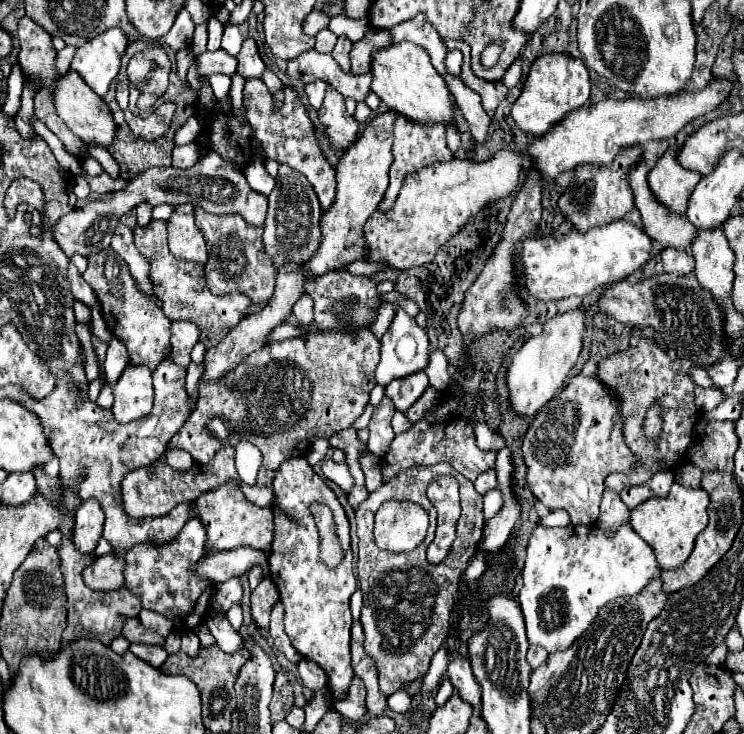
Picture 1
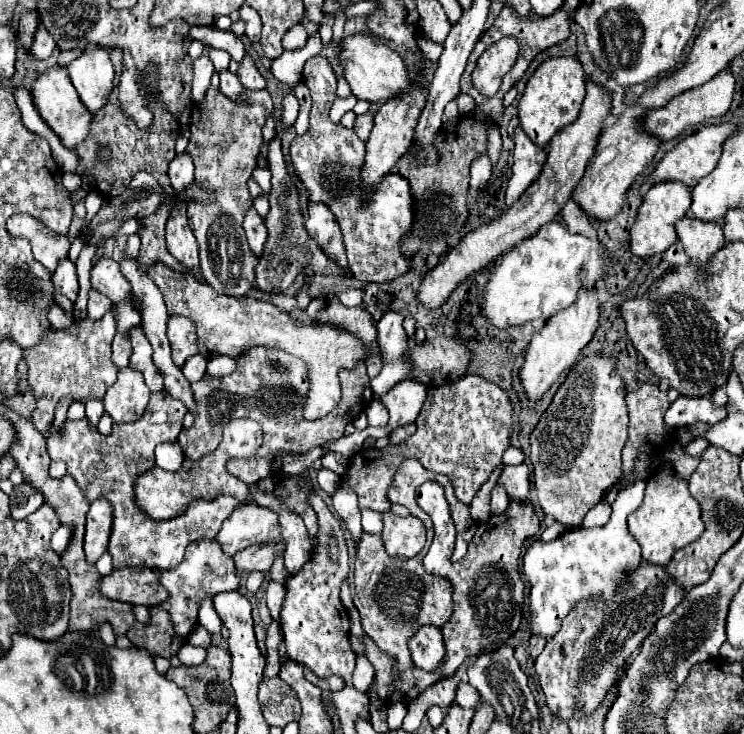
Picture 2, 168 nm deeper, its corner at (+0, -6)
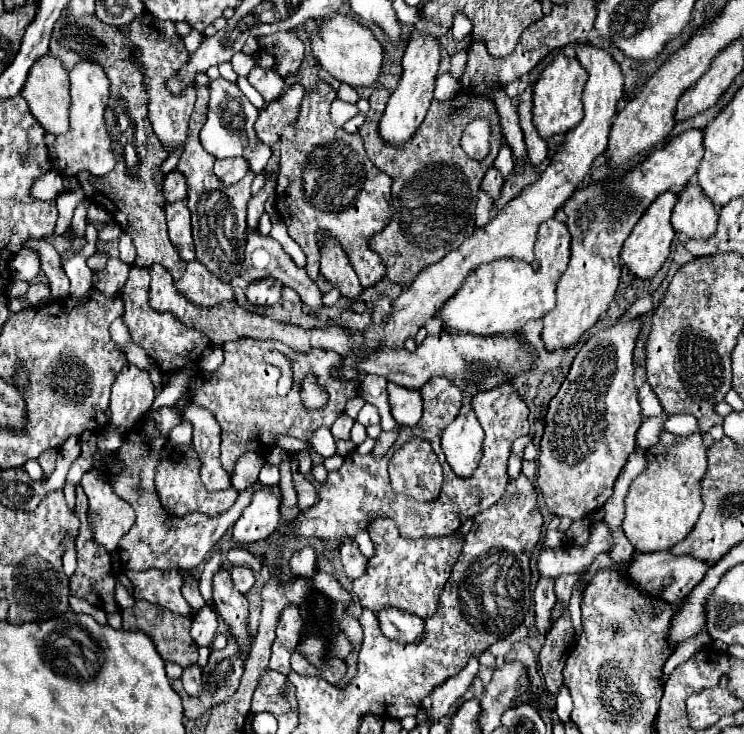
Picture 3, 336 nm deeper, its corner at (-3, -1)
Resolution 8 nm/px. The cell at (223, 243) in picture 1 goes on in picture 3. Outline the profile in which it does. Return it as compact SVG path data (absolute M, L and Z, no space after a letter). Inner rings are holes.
M199 85L195 111L193 111L191 123L189 123L189 135L185 141L185 151L181 155L181 161L177 163L177 171L181 171L187 177L187 185L189 185L187 207L191 211L197 261L201 261L219 279L231 281L241 275L241 259L245 259L247 203L251 199L251 183L255 179L255 173L249 171L249 175L245 175L245 179L241 179L237 185L231 185L231 187L225 187L217 179L217 175L213 171L215 157L209 155L205 151L205 147L201 147L201 139L199 139L199 131L205 125L205 111L209 109L207 105L209 105L209 87Z

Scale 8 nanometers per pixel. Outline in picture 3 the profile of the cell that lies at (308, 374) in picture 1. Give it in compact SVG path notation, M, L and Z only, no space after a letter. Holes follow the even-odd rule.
M249 337L225 343L223 351L225 351L225 361L221 367L217 367L213 373L201 371L197 375L191 399L201 407L209 409L217 417L223 429L221 463L229 475L233 475L237 459L245 455L245 451L257 451L257 455L267 457L269 451L275 447L277 437L281 435L309 441L319 427L331 427L335 419L343 415L347 401L351 397L357 397L361 387L359 377L345 379L333 375L333 371L339 371L343 363L343 357L337 355L335 351L313 349L309 353L297 353L287 345L281 345L281 341L259 341ZM269 349L279 349L281 353L285 353L291 359L293 371L297 371L297 375L293 375L293 389L285 397L277 393L277 379L279 379L277 369L269 367L263 361L265 351ZM307 373L315 373L319 377L319 383L331 393L329 403L319 411L307 411L299 399L299 387Z

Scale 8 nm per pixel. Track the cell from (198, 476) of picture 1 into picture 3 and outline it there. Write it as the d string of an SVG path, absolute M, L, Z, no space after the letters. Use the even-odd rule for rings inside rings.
M195 451L185 453L173 453L171 459L163 459L157 465L157 475L155 475L155 487L157 495L161 499L161 505L171 513L171 515L187 515L191 511L205 513L205 515L219 515L227 511L235 499L237 491L205 491L205 485L201 483L201 461L197 459Z

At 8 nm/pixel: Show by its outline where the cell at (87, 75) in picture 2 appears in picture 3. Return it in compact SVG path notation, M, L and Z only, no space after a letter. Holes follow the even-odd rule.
M81 61L69 73L71 81L71 129L65 135L59 135L49 147L49 157L57 157L57 167L63 175L77 175L87 169L93 175L105 175L115 167L115 155L111 149L111 139L105 129L105 107L109 103L109 79L105 69L95 61Z

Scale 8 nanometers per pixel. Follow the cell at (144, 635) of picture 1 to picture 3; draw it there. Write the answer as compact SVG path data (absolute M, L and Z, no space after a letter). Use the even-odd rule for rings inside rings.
M137 601L135 607L123 611L123 629L125 631L141 631L141 633L149 635L153 639L155 647L157 647L157 653L165 661L179 663L181 667L189 667L189 665L197 663L197 645L195 645L195 641L189 635L191 617L177 615L177 613L169 611L167 607L157 607L157 603Z

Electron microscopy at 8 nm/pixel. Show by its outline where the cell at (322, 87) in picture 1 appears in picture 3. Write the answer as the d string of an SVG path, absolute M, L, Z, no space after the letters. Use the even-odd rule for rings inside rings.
M293 83L281 99L275 99L269 103L261 113L255 123L255 133L261 141L267 145L273 145L279 137L279 133L289 127L289 123L297 123L297 113L299 113L299 103L301 97L305 97L305 87L301 83Z

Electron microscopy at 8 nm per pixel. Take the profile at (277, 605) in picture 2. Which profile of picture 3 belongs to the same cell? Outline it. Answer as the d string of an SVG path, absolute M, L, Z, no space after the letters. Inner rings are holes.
M285 605L285 609L281 611L279 617L279 625L277 625L277 639L273 643L273 653L271 653L271 661L269 661L269 669L275 669L283 675L289 675L291 671L291 655L293 649L299 643L299 635L301 635L301 613L299 613L299 605Z

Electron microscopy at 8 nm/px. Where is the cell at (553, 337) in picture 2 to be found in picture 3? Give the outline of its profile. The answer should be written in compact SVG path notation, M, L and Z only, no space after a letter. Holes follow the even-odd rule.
M687 129L663 149L655 149L647 155L645 161L641 161L623 179L589 183L587 187L577 189L563 205L567 213L567 227L573 235L573 245L569 267L557 283L557 307L543 317L541 339L547 351L575 347L583 333L587 333L607 311L619 285L619 253L631 229L657 195L663 191L681 193L685 189L691 177L697 175L701 155L705 155L703 129Z

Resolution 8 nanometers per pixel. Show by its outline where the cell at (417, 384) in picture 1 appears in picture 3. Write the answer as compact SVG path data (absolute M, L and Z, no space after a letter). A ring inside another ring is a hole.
M387 383L391 415L395 417L397 425L417 425L423 413L423 399L421 393L415 389L397 387L395 383Z

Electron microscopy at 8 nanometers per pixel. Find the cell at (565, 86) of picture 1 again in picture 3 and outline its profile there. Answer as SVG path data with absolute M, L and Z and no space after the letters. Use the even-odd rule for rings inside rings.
M557 53L553 61L541 71L535 87L533 87L533 125L543 139L553 135L565 135L569 129L579 125L583 119L583 103L581 93L587 83L587 71L577 59L569 59L563 53Z

